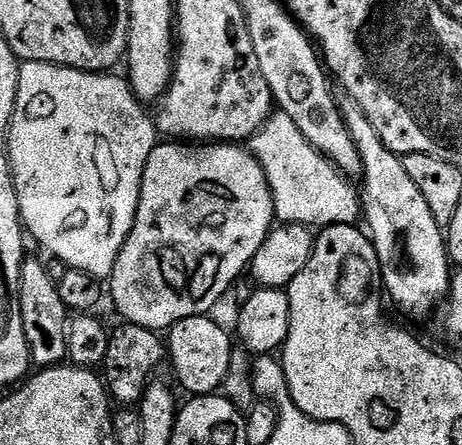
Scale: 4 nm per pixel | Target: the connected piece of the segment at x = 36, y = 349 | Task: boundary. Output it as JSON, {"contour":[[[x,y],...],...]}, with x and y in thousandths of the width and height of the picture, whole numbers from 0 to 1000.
{"contour":[[[71,575],[56,578],[54,587],[45,591],[41,674],[45,676],[45,708],[50,710],[50,755],[58,755],[65,816],[80,827],[134,820],[143,811],[141,793],[145,791],[145,764],[141,762],[145,699],[123,654],[123,636],[117,618],[106,618],[104,602],[93,591],[78,589]]]}

